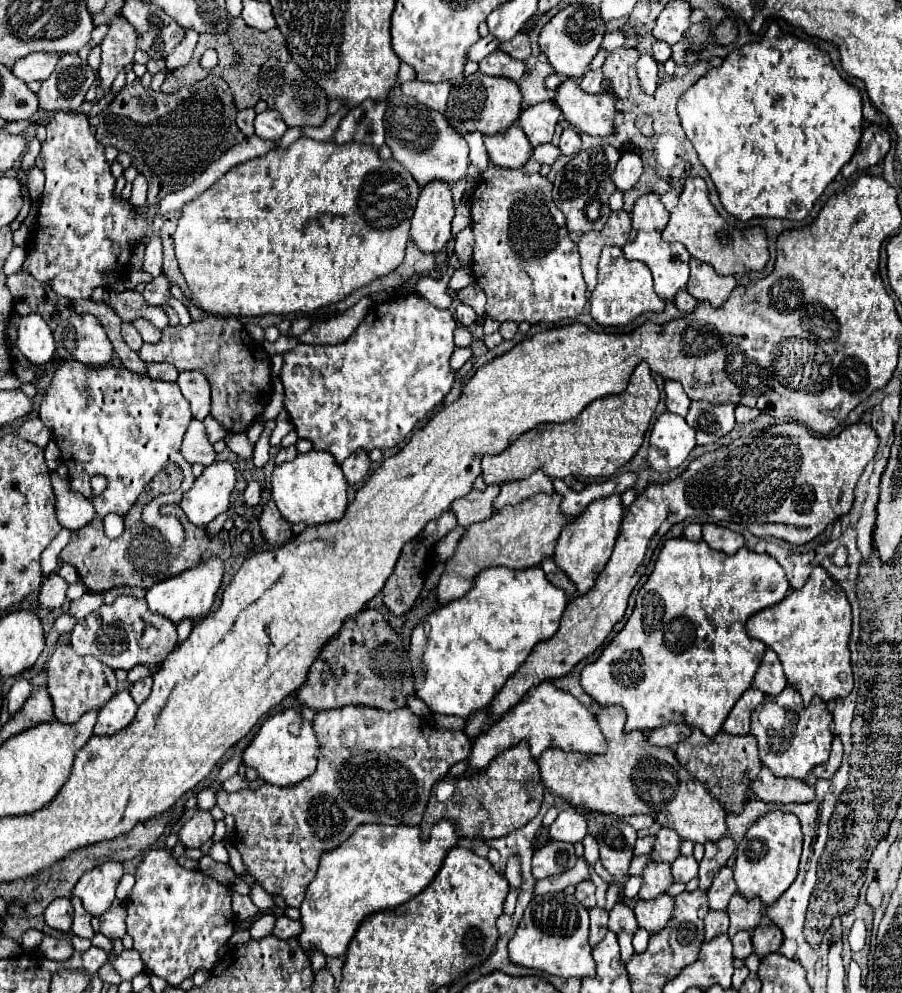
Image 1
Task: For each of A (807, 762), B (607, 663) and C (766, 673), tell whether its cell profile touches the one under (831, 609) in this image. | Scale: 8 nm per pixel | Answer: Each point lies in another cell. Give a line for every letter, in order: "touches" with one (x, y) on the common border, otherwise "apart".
A: touches (802, 698)
B: touches (761, 611)
C: touches (781, 663)

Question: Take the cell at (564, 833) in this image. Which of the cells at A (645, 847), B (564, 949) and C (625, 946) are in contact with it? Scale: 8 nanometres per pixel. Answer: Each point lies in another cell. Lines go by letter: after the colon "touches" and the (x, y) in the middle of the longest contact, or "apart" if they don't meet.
A: apart
B: apart
C: apart

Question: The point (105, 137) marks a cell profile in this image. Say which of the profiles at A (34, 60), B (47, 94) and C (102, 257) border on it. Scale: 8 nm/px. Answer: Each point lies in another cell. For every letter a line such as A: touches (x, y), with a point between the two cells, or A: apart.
A: apart
B: apart
C: touches (93, 135)

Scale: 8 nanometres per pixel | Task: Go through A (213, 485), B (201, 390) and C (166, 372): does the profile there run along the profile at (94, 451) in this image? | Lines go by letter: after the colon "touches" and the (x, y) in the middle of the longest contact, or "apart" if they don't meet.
A: touches (187, 491)
B: touches (185, 399)
C: touches (159, 379)

